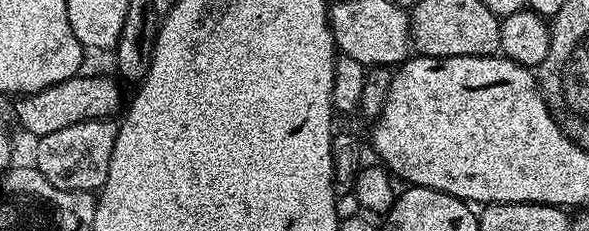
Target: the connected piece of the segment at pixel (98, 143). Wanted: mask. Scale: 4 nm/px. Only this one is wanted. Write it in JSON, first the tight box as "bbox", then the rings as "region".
{"bbox":[33,118,118,193],"region":[[[110,118],[64,126],[64,130],[56,130],[56,134],[37,137],[33,163],[38,172],[60,190],[97,193],[108,178],[108,162],[112,162],[112,146],[116,146],[117,133],[118,124]]]}

